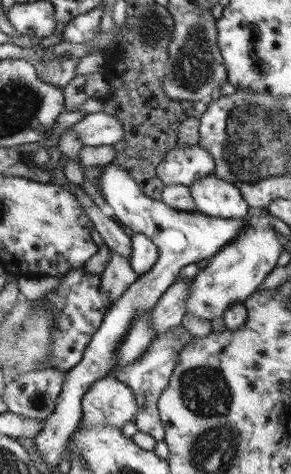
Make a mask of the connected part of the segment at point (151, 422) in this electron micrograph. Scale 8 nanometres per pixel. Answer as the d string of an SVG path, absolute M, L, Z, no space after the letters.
M168 331L159 333L137 360L118 368L117 373L113 374L113 377L125 384L133 394L135 404L137 404L137 415L133 418L133 423L137 427L137 431L149 434L156 442L164 441L164 430L158 418L156 403L161 392L167 387L169 377L176 364L175 356L185 346L182 344L183 341L180 338L180 332L178 334Z

